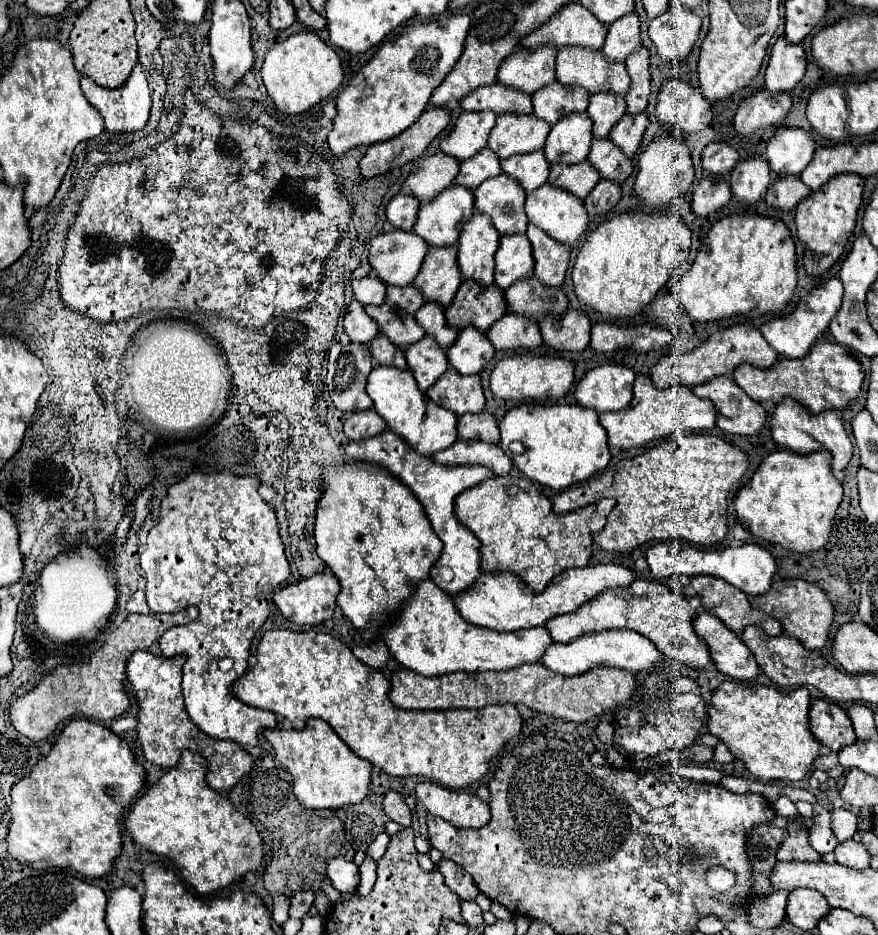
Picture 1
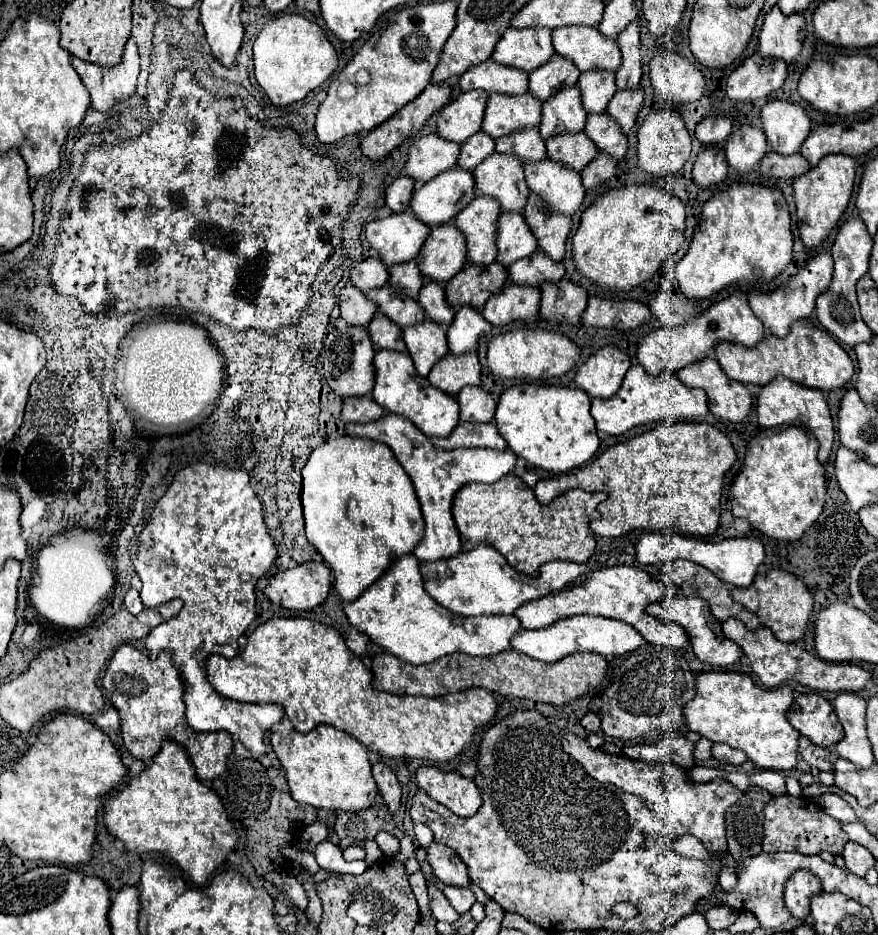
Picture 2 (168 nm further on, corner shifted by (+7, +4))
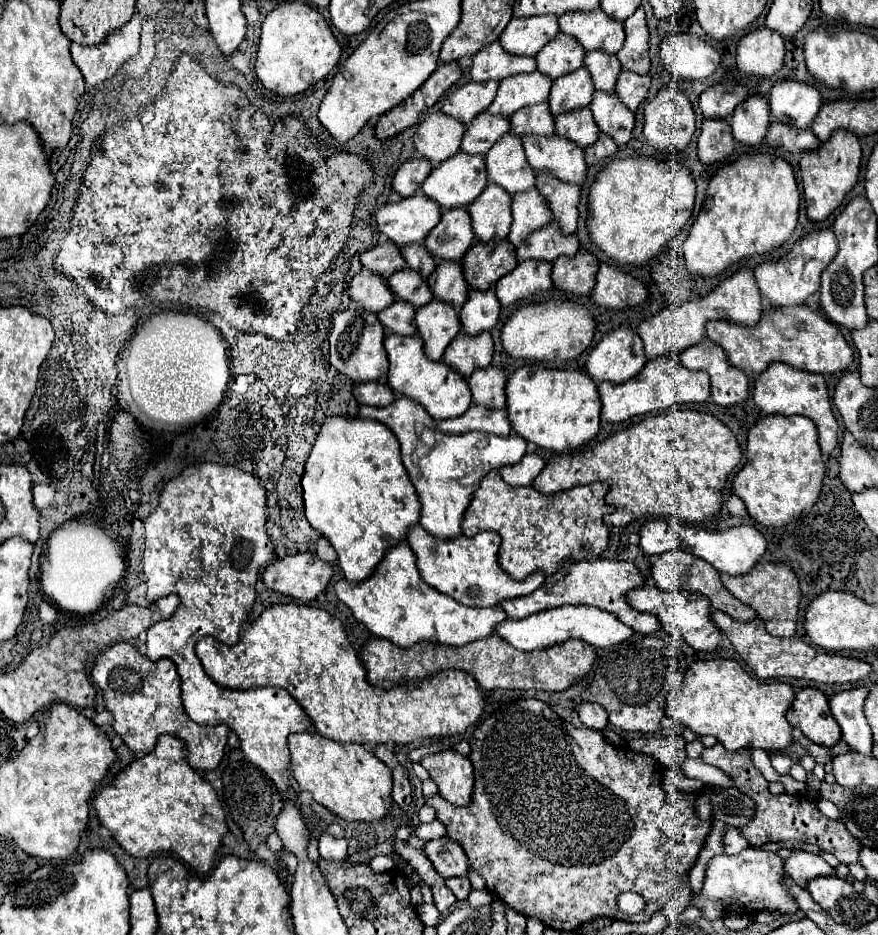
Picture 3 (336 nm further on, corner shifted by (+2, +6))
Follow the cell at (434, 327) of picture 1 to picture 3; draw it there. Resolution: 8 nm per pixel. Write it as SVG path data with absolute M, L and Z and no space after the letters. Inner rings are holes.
M441 260L427 282L437 300L463 306L463 302L467 300L467 292L469 292L469 286L465 284L463 278L465 276L463 276L463 268L459 262Z

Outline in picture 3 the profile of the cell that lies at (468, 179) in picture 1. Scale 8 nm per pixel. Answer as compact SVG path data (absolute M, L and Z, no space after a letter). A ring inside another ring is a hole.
M481 112L465 128L461 150L467 154L485 154L503 134L509 132L507 116L493 116L491 112Z

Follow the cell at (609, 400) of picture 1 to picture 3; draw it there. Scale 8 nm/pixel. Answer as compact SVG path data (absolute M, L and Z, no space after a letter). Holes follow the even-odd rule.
M621 326L601 338L601 342L589 352L585 368L597 384L603 380L619 384L637 376L645 362L647 358L641 338L633 328Z

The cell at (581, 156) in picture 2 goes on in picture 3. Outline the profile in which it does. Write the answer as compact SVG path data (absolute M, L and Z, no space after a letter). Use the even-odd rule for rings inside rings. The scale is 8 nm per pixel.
M581 108L581 112L565 112L565 116L555 116L555 134L575 142L579 148L585 148L597 140L599 128L589 108Z

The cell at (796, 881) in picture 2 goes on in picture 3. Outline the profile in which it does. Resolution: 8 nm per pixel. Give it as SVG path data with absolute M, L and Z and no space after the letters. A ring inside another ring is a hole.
M803 850L793 852L787 860L785 860L785 872L799 884L799 886L807 886L809 880L819 878L819 876L833 876L833 868L817 854L809 854Z

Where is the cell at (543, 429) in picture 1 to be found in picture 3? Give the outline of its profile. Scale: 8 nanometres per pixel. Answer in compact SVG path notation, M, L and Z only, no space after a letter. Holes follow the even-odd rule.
M517 368L507 380L507 414L513 430L525 440L551 452L577 450L599 430L601 400L589 374L555 368Z

